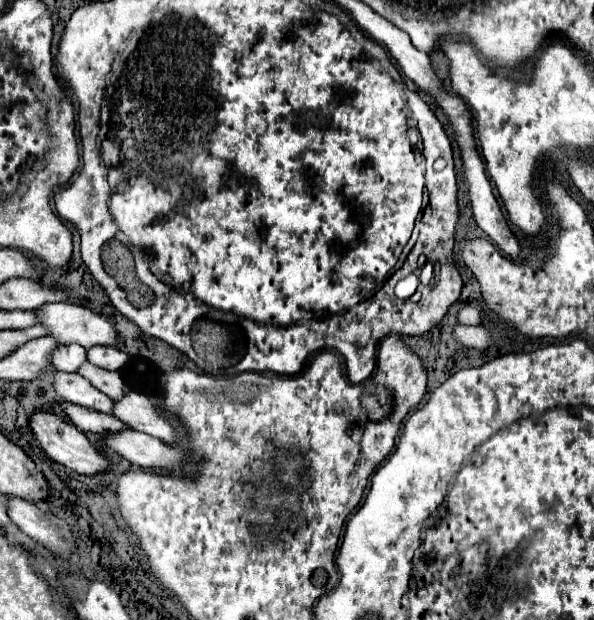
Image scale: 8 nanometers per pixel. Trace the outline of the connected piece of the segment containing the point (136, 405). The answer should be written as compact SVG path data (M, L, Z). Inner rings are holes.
M126 392L120 400L114 402L112 414L132 430L156 436L164 442L174 442L176 438L170 420L146 394Z

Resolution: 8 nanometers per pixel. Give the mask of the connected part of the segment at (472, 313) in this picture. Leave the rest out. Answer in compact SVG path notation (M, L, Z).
M464 306L458 314L456 314L456 320L460 324L470 324L470 326L476 326L480 324L480 314L482 310L480 308L474 308L474 306Z

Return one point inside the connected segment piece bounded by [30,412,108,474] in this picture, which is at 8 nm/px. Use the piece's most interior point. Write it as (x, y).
(63, 442)

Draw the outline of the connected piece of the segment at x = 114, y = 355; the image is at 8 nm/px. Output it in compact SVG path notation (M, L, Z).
M104 346L90 348L86 352L86 358L88 358L88 362L92 362L94 366L104 368L104 370L120 370L128 362L126 352L122 352L118 348L104 348Z

